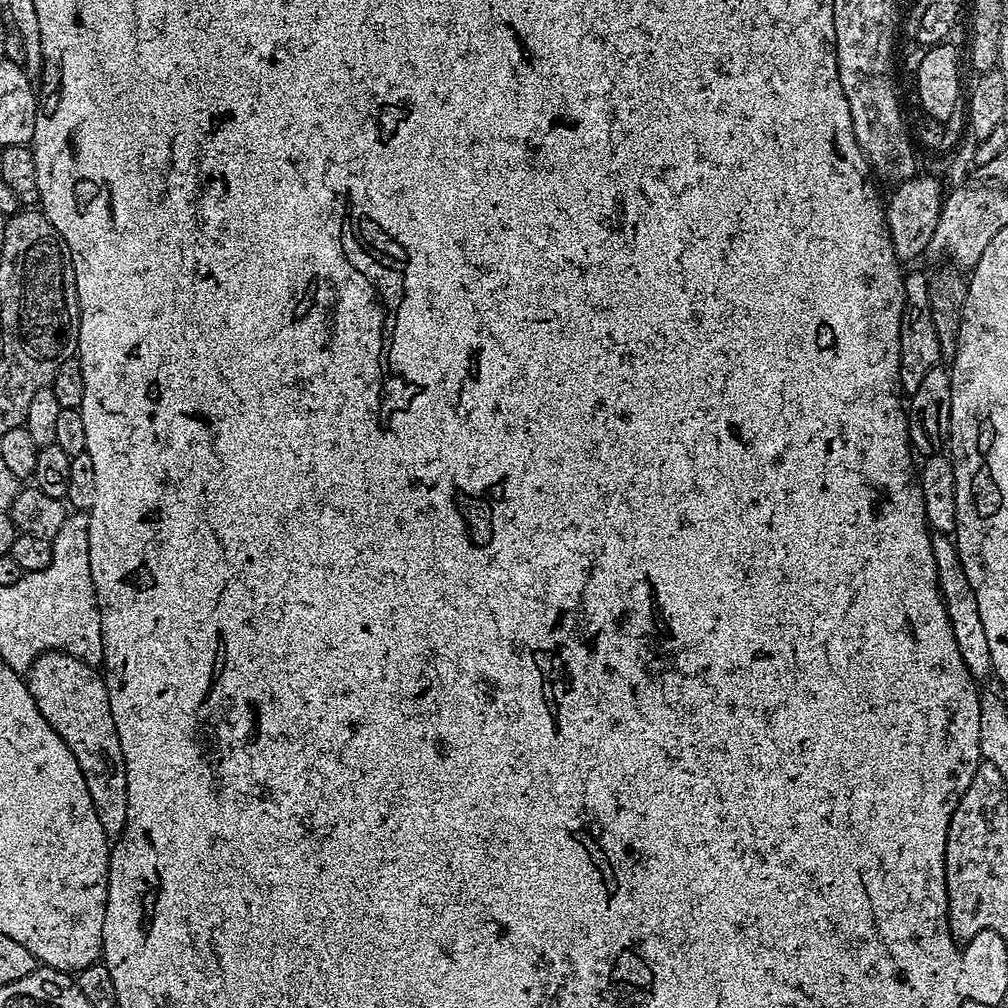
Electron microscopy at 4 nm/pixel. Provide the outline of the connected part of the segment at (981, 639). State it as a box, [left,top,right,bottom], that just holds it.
[932,535,993,682]

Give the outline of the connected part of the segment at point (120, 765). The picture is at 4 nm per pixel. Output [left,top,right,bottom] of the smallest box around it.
[26,650,128,838]

